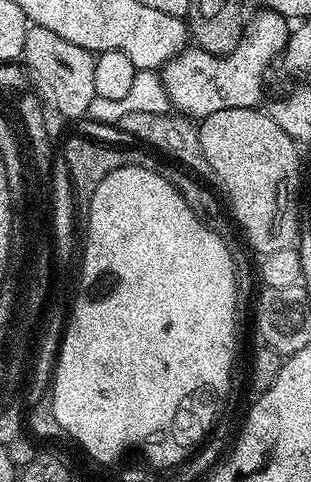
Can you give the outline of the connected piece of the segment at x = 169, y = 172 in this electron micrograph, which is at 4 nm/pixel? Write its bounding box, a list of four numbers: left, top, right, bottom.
[61,136,207,202]

